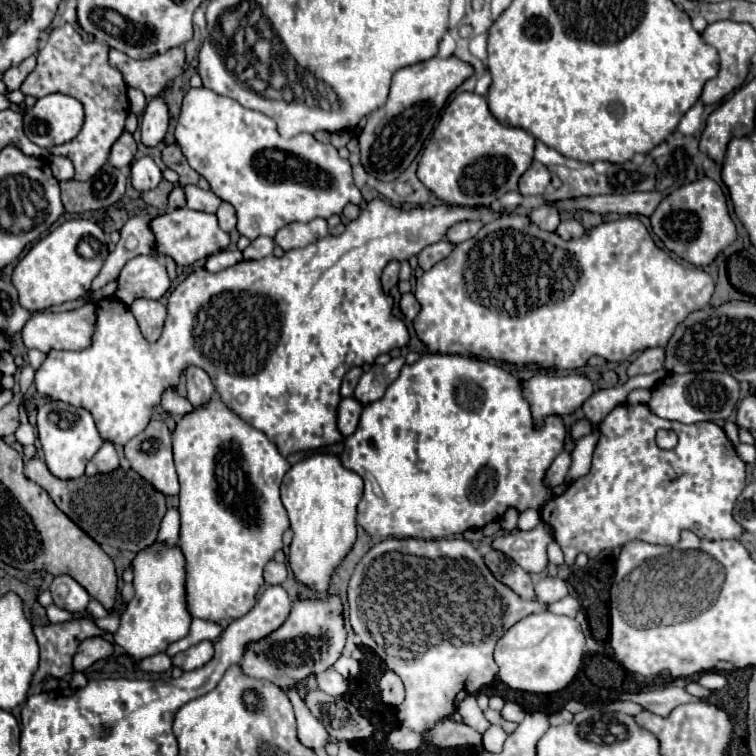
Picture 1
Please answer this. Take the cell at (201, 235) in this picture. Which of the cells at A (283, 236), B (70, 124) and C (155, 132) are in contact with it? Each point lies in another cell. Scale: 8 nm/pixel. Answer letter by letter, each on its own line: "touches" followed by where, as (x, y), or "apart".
A: apart
B: apart
C: apart

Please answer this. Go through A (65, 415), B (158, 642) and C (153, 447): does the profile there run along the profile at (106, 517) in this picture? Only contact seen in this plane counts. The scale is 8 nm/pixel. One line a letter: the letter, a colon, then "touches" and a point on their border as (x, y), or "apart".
A: touches (55, 475)
B: touches (147, 548)
C: touches (146, 481)

